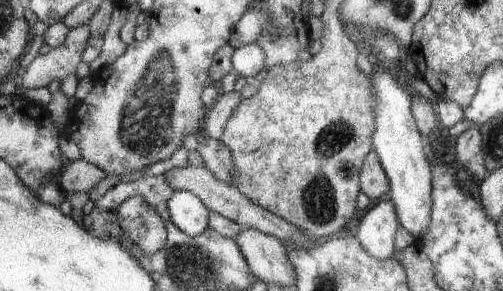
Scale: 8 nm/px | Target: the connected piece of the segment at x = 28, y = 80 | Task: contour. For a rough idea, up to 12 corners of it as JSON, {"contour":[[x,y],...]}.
{"contour":[[90,26],[72,28],[64,46],[21,71],[23,86],[46,89],[75,75]]}

